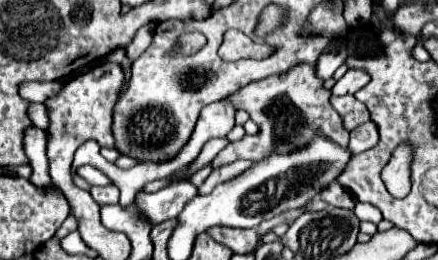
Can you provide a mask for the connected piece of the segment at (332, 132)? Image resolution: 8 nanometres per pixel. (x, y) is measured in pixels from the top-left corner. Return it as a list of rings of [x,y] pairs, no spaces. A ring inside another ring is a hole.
[[[299,65],[287,73],[273,75],[261,81],[253,81],[239,89],[237,93],[229,95],[225,101],[249,113],[251,121],[259,125],[259,133],[253,137],[245,137],[237,143],[229,143],[215,159],[213,169],[229,165],[239,159],[261,161],[269,157],[269,153],[291,153],[293,149],[301,149],[301,145],[309,145],[311,137],[317,133],[325,133],[333,143],[347,147],[349,131],[343,129],[339,113],[329,105],[331,91],[323,89],[323,81],[315,77],[315,69],[309,65]],[[289,103],[295,109],[289,109]]]

